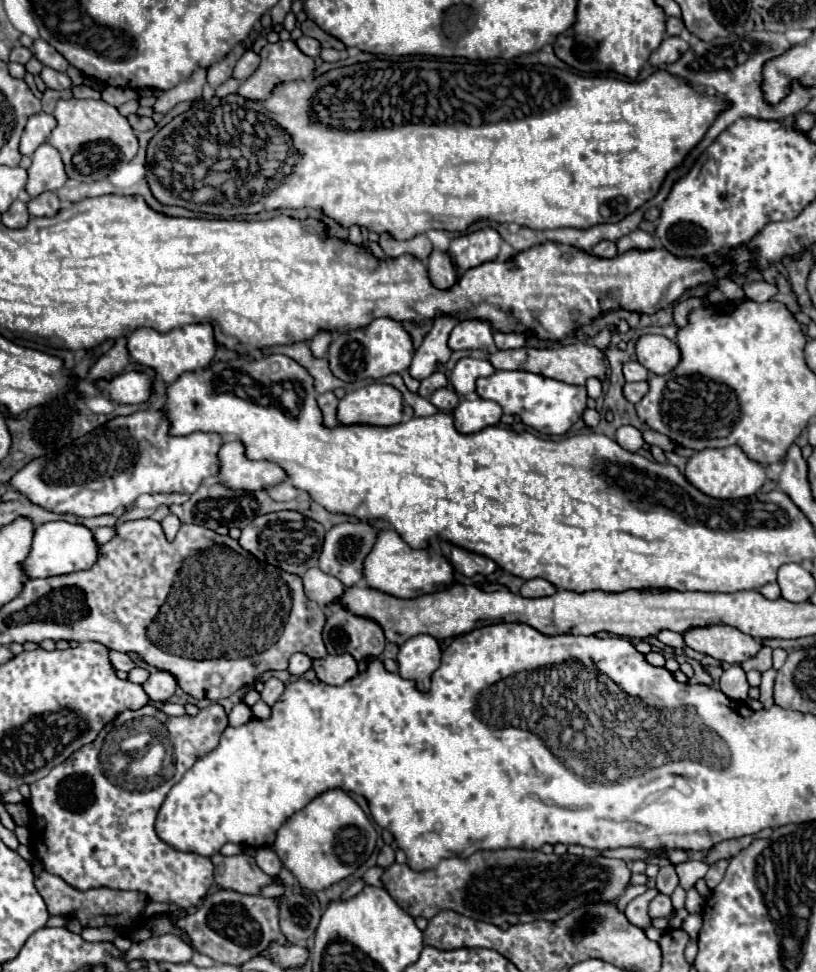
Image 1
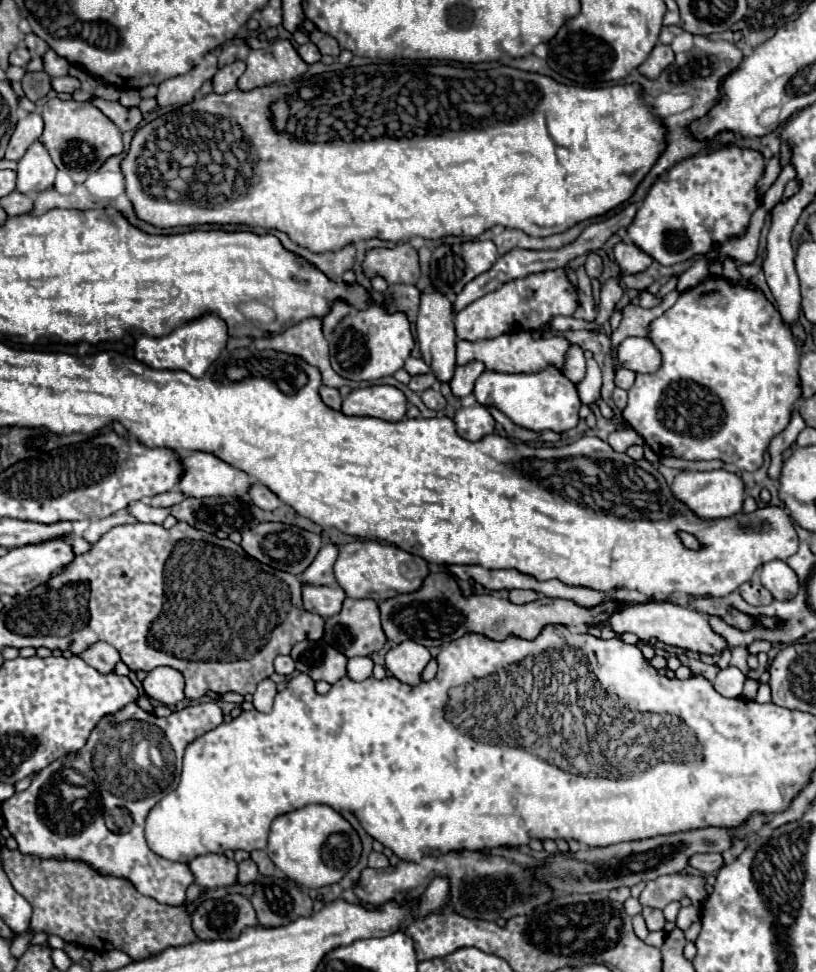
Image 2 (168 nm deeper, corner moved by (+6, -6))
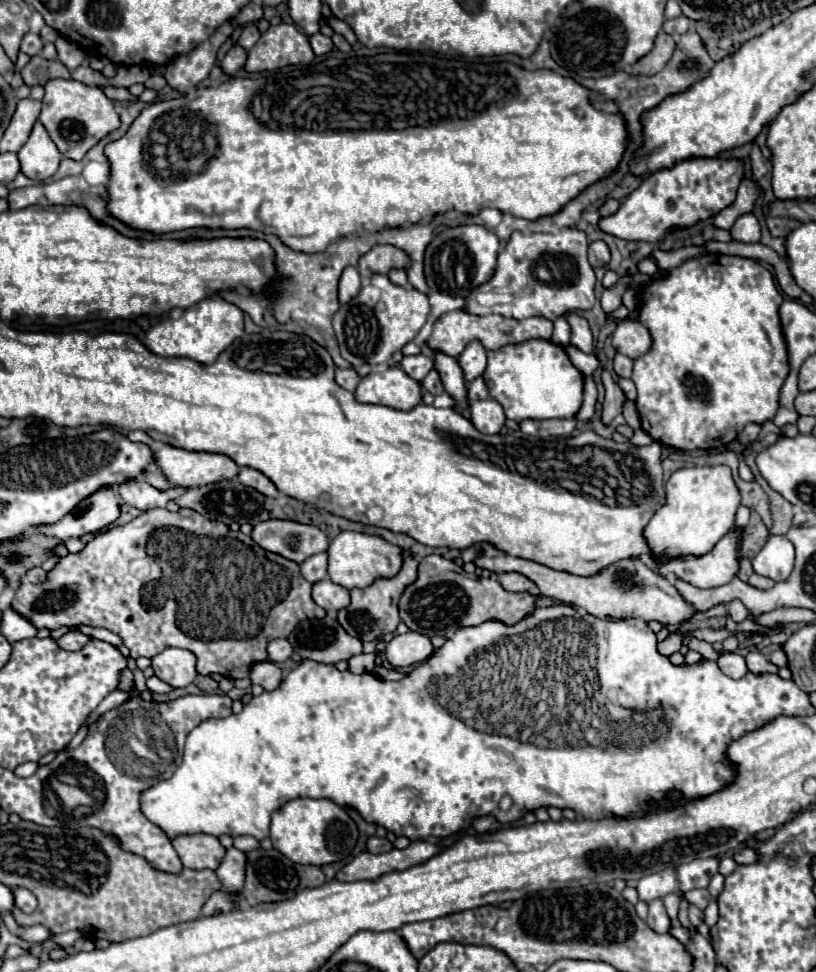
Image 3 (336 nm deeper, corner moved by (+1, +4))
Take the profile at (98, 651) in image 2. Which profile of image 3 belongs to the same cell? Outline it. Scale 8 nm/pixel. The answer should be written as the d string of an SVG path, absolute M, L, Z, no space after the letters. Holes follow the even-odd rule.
M68 631L68 633L62 635L56 643L58 643L62 649L66 649L66 651L80 651L80 649L86 647L88 641L92 641L92 637L80 633L80 631Z

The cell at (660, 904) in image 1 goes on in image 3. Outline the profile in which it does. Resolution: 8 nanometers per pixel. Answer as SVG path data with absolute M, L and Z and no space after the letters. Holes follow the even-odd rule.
M662 899L650 901L650 911L648 911L646 923L648 923L648 927L654 929L656 933L668 933L668 929L670 929L670 919L668 919L668 915L666 915L666 907L664 907Z

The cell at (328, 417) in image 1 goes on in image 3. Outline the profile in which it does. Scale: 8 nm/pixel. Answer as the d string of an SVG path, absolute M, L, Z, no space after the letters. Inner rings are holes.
M336 369L334 381L336 381L340 387L344 387L346 391L354 391L356 385L358 385L358 381L360 381L360 377L356 375L354 369Z

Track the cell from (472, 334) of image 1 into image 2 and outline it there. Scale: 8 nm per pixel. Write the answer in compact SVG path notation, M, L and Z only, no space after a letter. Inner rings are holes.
M553 269L553 271L543 271L543 273L531 273L523 279L511 279L505 281L499 289L479 297L477 301L469 303L465 309L461 309L455 315L455 331L459 339L491 339L503 333L515 333L515 331L547 331L549 323L557 315L573 315L575 309L581 305L581 299L577 295L577 289L569 281L569 275L565 269Z

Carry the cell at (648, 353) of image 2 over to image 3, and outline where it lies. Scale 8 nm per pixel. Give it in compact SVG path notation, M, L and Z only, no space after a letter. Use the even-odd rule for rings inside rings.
M626 319L616 327L616 331L612 335L612 343L618 349L618 353L622 353L630 359L638 359L650 351L652 337L642 323Z

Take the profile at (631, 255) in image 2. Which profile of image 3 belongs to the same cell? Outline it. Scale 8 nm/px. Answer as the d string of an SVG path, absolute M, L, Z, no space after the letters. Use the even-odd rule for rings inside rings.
M690 246L667 252L657 249L652 252L651 256L654 260L656 259L659 269L670 270L679 266L687 259L699 257L706 253L707 251L703 247Z

